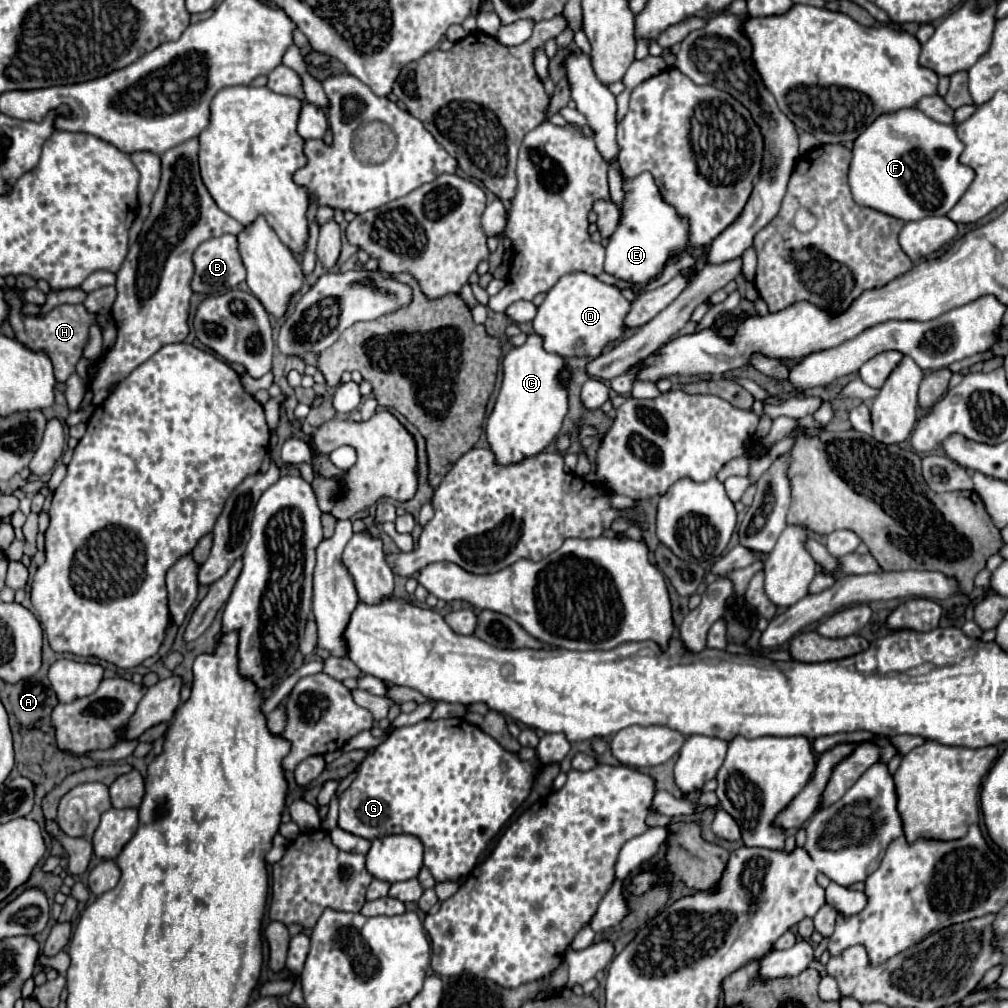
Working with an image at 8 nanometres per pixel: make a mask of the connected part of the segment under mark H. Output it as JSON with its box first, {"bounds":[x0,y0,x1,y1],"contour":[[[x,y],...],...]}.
{"bounds":[4,286,96,382],"contour":[[[4,286],[4,298],[8,302],[10,314],[8,314],[8,322],[16,334],[16,340],[20,340],[24,346],[32,348],[32,350],[46,350],[52,364],[54,364],[54,376],[58,382],[66,382],[68,376],[76,370],[78,360],[82,358],[82,348],[88,340],[88,328],[92,322],[96,322],[96,316],[90,314],[82,304],[62,304],[56,306],[54,310],[50,310],[46,316],[26,316],[22,312],[24,308],[24,300],[22,296],[14,290]]]}

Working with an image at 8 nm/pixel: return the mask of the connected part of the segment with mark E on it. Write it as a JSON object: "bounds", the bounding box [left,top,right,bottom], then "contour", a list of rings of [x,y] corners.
{"bounds":[604,172,688,284],"contour":[[[648,172],[636,176],[634,180],[624,180],[624,192],[626,198],[622,218],[616,232],[610,236],[610,244],[606,246],[604,270],[626,282],[646,284],[658,272],[662,272],[672,254],[682,254],[686,250],[688,224],[686,220],[678,218],[674,208],[662,200]]]}

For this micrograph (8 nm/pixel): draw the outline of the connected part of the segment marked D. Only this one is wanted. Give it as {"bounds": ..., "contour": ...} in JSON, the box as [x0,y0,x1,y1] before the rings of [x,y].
{"bounds":[532,272,630,356],"contour":[[[586,272],[564,274],[548,292],[532,320],[534,332],[540,334],[546,352],[558,356],[598,356],[610,340],[618,340],[624,332],[624,316],[630,302],[616,286],[600,282]]]}

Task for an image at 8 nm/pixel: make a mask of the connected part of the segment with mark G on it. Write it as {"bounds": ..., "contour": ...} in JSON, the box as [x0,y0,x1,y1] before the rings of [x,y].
{"bounds":[338,718,532,882],"contour":[[[464,718],[422,720],[392,730],[376,752],[362,762],[356,780],[340,796],[338,826],[368,840],[386,834],[414,834],[424,844],[424,866],[430,868],[436,882],[456,880],[476,866],[480,852],[530,794],[532,772],[530,762],[518,760],[516,754],[504,750]]]}

